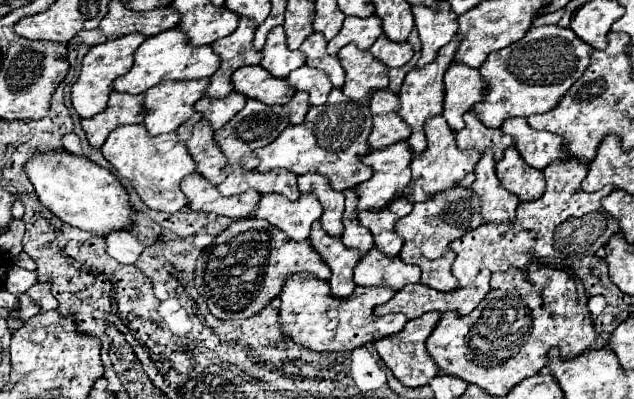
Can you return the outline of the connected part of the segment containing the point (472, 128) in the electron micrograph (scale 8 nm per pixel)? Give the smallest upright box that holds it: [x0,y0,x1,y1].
[457,112,513,162]

